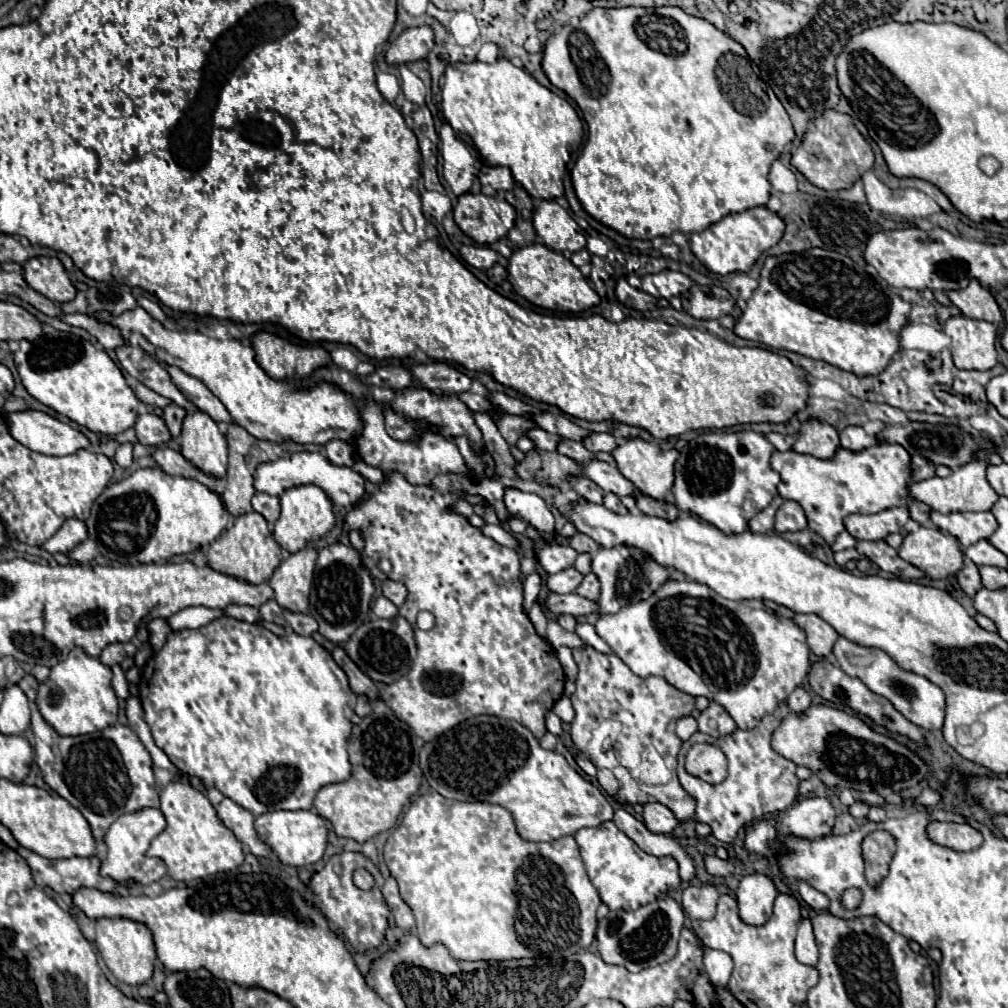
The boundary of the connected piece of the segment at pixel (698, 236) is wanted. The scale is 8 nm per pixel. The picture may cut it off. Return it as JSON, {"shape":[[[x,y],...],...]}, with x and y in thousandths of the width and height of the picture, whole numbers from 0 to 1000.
{"shape":[[[759,204],[743,206],[733,212],[723,212],[717,218],[705,222],[697,230],[686,232],[686,248],[688,252],[709,272],[725,272],[725,270],[743,270],[747,260],[765,244],[769,244],[779,232],[779,220],[773,212],[765,210]]]}

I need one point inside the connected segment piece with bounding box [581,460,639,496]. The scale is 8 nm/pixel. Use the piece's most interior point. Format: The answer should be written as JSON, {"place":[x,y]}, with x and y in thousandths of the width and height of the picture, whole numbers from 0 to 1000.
{"place":[603,473]}

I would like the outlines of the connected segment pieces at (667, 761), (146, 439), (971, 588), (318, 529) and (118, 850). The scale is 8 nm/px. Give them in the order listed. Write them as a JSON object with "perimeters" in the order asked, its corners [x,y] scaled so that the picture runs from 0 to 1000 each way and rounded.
{"perimeters":[[[[572,643],[568,653],[574,669],[570,675],[570,714],[566,716],[566,730],[574,744],[582,746],[584,754],[592,760],[594,778],[614,798],[654,796],[666,802],[674,815],[686,813],[689,794],[676,782],[670,766],[676,742],[670,718],[674,712],[686,708],[689,692],[678,688],[658,673],[634,673],[616,653],[596,649],[588,643]]],[[[144,409],[138,413],[138,417],[134,421],[134,429],[136,429],[136,437],[146,442],[166,440],[172,437],[164,417],[156,411],[150,411],[150,409]]],[[[957,554],[955,563],[947,569],[947,573],[949,573],[953,585],[955,585],[959,591],[963,591],[963,593],[965,593],[967,587],[973,583],[973,571],[971,571],[971,565],[969,565],[969,562],[967,562],[961,554]]],[[[309,480],[293,482],[293,484],[287,484],[285,488],[281,488],[277,494],[279,494],[279,512],[273,518],[271,534],[285,548],[291,550],[295,546],[305,544],[311,538],[314,538],[316,534],[322,534],[332,524],[332,508],[330,508],[328,494],[318,484],[313,484]]],[[[144,802],[132,808],[118,810],[104,827],[104,839],[106,845],[100,853],[100,869],[110,871],[118,877],[132,875],[134,879],[148,879],[152,875],[158,875],[164,867],[164,857],[158,851],[146,851],[144,845],[150,837],[150,833],[164,821],[162,806],[156,802]]]]}

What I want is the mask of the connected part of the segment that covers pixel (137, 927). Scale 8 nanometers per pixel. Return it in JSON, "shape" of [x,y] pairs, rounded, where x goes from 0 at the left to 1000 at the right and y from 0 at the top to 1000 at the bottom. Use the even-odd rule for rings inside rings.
{"shape":[[[100,911],[94,915],[94,921],[96,921],[96,933],[94,933],[96,942],[116,972],[128,978],[140,978],[150,972],[154,938],[152,938],[150,925],[144,917],[138,917],[126,911],[112,911],[112,913]]]}

